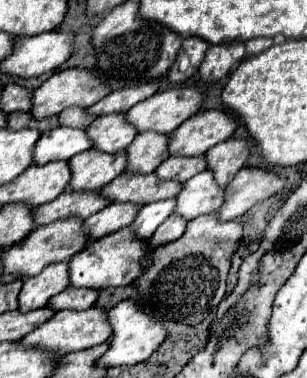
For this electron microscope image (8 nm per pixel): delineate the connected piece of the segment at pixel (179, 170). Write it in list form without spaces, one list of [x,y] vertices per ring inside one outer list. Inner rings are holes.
[[[203,155],[201,157],[169,157],[155,169],[155,175],[163,181],[185,183],[199,171],[205,171],[205,167],[207,165]]]

